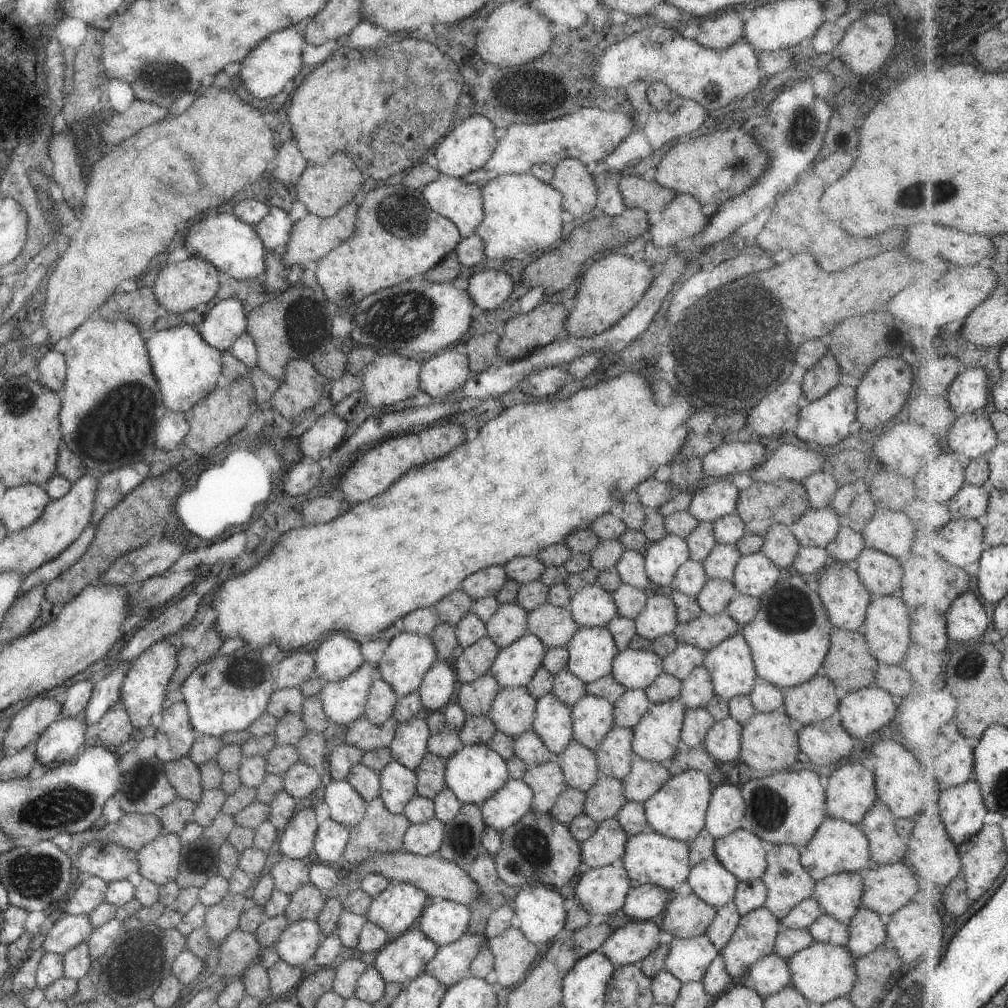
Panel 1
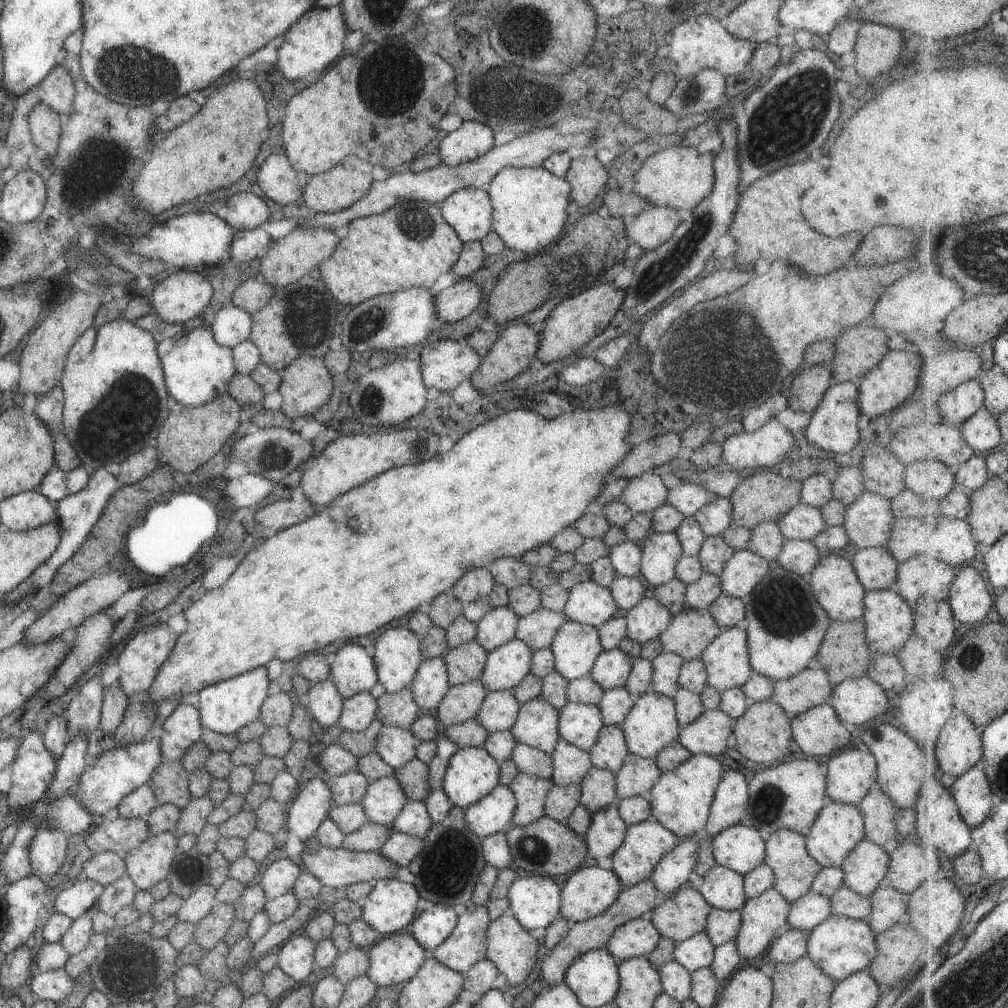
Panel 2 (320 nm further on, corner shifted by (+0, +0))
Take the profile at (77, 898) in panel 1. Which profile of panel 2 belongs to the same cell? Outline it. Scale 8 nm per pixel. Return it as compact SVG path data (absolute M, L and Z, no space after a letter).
M86 879L74 880L69 888L63 888L50 907L51 913L57 913L75 920L81 914L92 909L95 900L101 895L102 885Z

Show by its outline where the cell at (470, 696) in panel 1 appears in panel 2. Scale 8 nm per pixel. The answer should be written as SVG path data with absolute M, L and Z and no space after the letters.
M478 679L451 686L432 714L445 727L466 722L476 717L486 694Z

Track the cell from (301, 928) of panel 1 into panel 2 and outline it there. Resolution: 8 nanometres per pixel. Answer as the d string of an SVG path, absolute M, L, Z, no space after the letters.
M291 936L275 950L278 959L276 967L296 984L304 982L315 970L313 950L314 943L308 937Z

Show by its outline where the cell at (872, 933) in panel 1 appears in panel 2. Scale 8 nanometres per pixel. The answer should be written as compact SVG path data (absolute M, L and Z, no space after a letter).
M877 886L868 896L870 910L865 922L874 935L907 922L905 897L891 886Z

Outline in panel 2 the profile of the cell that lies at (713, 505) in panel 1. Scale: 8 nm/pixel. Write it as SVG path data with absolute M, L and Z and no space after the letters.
M683 481L669 490L665 503L673 506L683 516L693 516L697 510L701 510L701 506L713 502L713 498L715 494L703 486Z

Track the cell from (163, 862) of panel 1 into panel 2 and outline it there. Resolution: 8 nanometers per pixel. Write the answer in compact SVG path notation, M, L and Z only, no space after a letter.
M164 831L148 838L133 850L123 854L125 873L137 891L148 890L166 879L176 856L177 838Z

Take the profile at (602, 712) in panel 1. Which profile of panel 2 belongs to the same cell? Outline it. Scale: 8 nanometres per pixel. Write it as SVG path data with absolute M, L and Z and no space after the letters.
M566 702L557 712L560 739L588 752L604 726L598 706Z

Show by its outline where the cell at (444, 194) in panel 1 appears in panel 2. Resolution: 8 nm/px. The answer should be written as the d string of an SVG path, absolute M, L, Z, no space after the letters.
M466 187L435 204L461 243L479 241L491 231L491 206L484 188Z

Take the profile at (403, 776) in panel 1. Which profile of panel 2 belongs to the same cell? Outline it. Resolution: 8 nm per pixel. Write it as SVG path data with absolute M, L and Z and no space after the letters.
M393 776L377 778L369 783L360 804L366 820L390 825L408 799Z

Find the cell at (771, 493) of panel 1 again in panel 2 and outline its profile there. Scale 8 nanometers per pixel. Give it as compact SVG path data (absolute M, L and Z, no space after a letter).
M771 469L743 473L741 482L729 492L732 525L751 531L764 521L777 521L785 512L799 504L801 481L781 478Z

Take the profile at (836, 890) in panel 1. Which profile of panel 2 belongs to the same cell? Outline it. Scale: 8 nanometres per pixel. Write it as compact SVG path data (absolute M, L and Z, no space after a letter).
M863 839L853 846L839 866L843 874L841 886L849 888L849 892L857 896L869 896L877 889L881 878L885 877L887 864L888 852Z

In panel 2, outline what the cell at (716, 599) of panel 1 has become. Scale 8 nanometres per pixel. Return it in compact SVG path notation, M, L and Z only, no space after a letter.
M702 573L700 578L686 586L685 607L693 610L707 609L722 593L718 576Z

